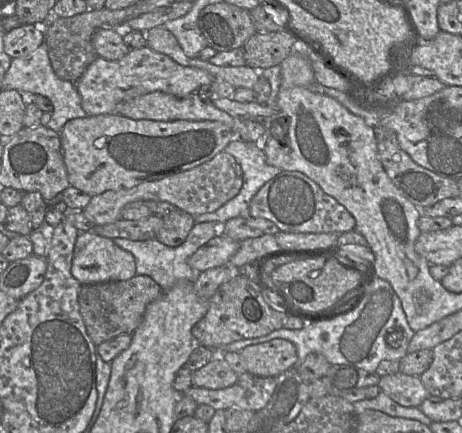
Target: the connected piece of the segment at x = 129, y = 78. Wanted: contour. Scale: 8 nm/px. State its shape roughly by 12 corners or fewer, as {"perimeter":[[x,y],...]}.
{"perimeter":[[145,46],[97,57],[75,84],[86,115],[213,81]]}

